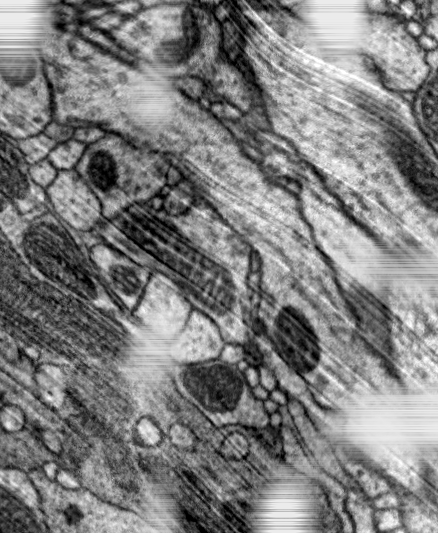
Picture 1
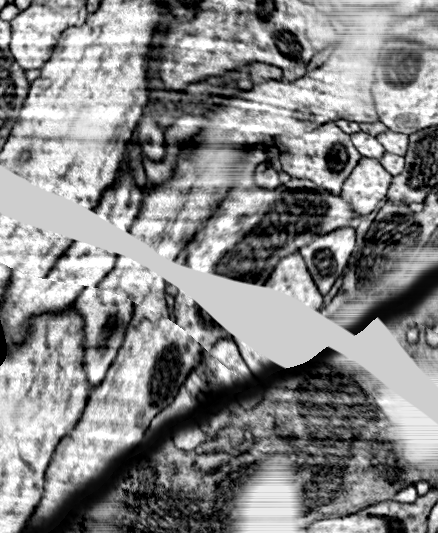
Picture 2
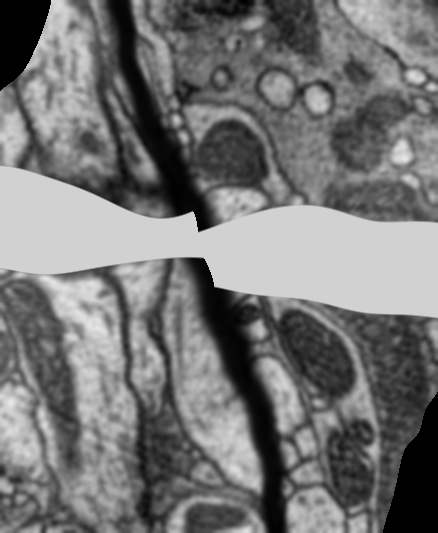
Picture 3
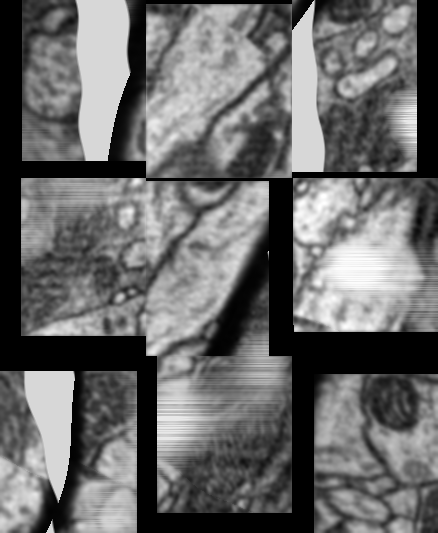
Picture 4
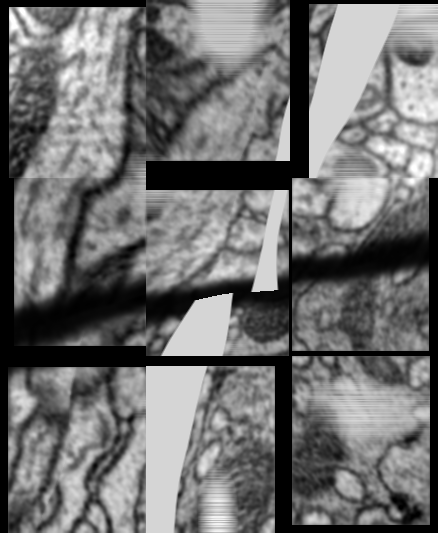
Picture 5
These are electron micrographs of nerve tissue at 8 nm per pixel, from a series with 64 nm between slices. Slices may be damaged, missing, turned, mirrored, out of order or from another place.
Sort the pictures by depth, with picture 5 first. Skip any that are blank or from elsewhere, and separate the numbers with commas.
5, 3, 1, 2, 4

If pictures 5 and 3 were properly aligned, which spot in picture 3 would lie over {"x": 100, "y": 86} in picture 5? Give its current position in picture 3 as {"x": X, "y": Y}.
{"x": 128, "y": 491}

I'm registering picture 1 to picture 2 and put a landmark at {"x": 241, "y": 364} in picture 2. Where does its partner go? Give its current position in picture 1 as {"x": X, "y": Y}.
{"x": 187, "y": 330}

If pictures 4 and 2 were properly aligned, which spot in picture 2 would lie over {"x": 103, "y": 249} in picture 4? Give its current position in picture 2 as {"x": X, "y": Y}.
{"x": 379, "y": 440}

